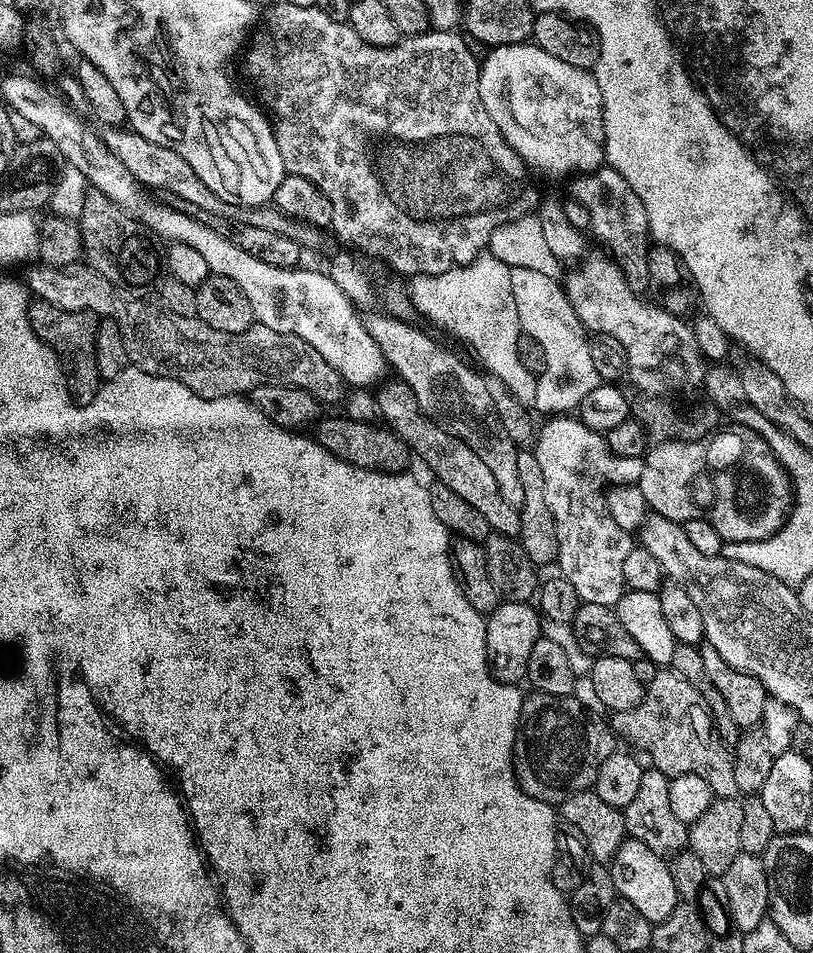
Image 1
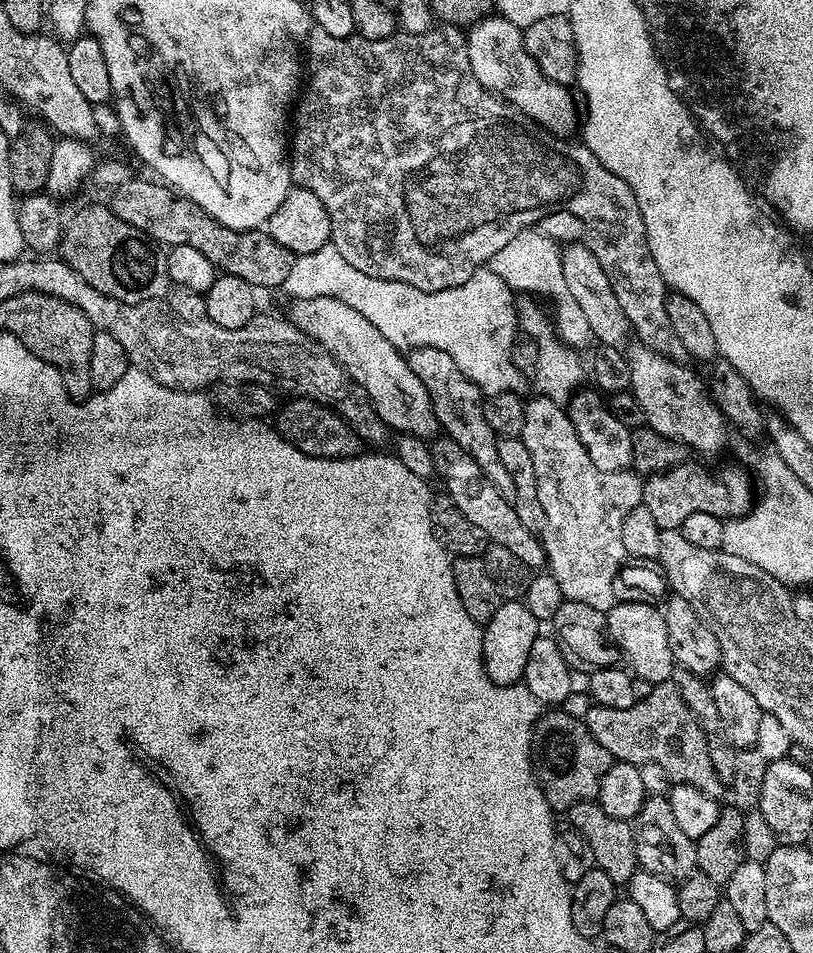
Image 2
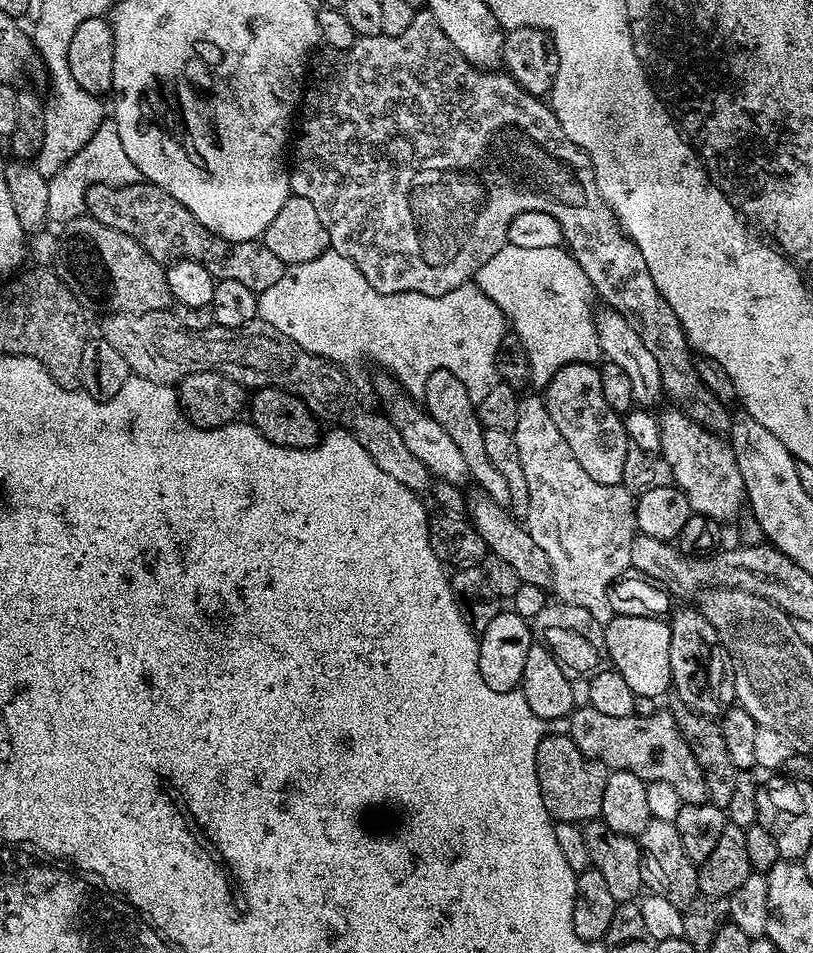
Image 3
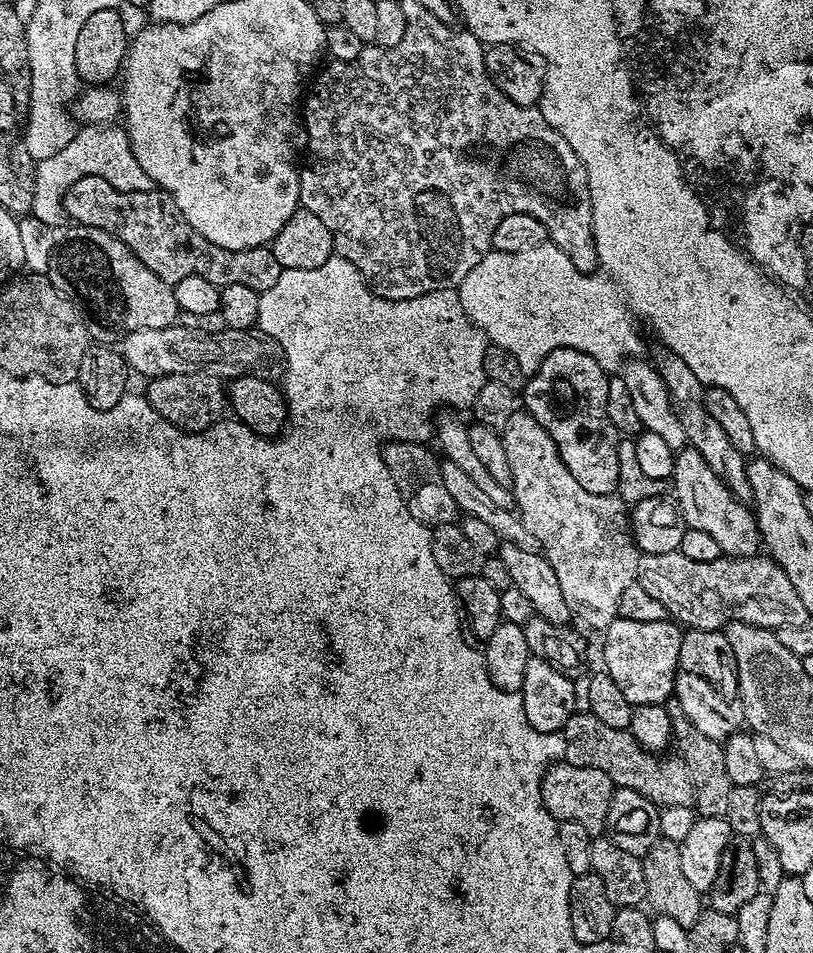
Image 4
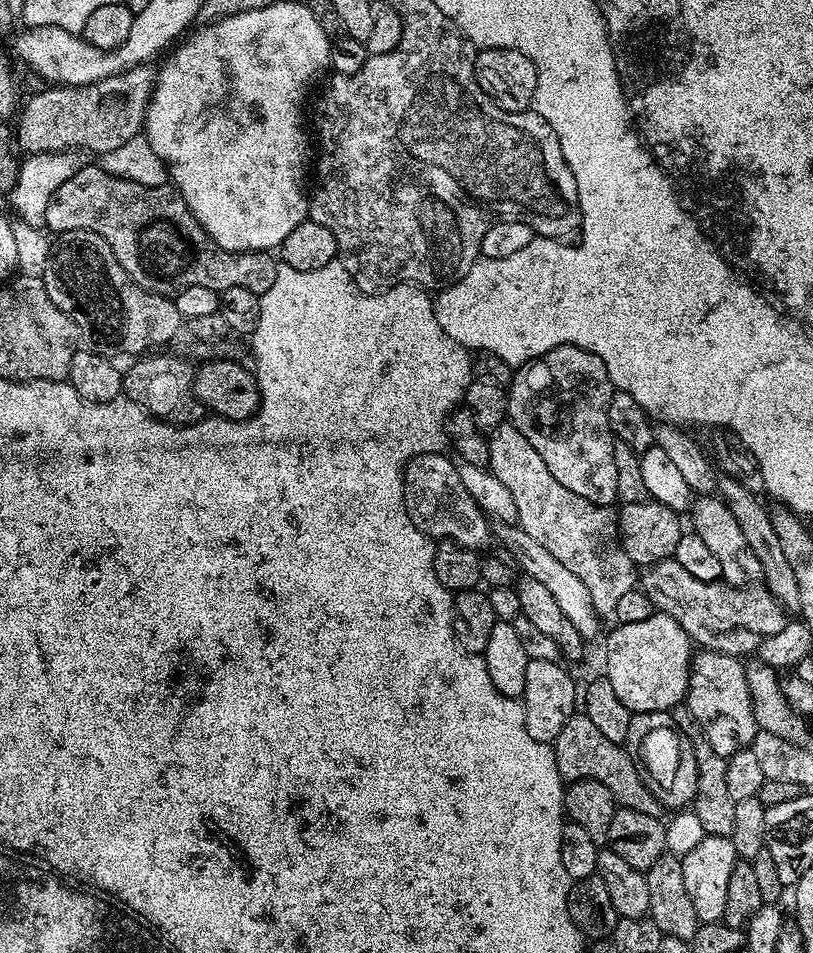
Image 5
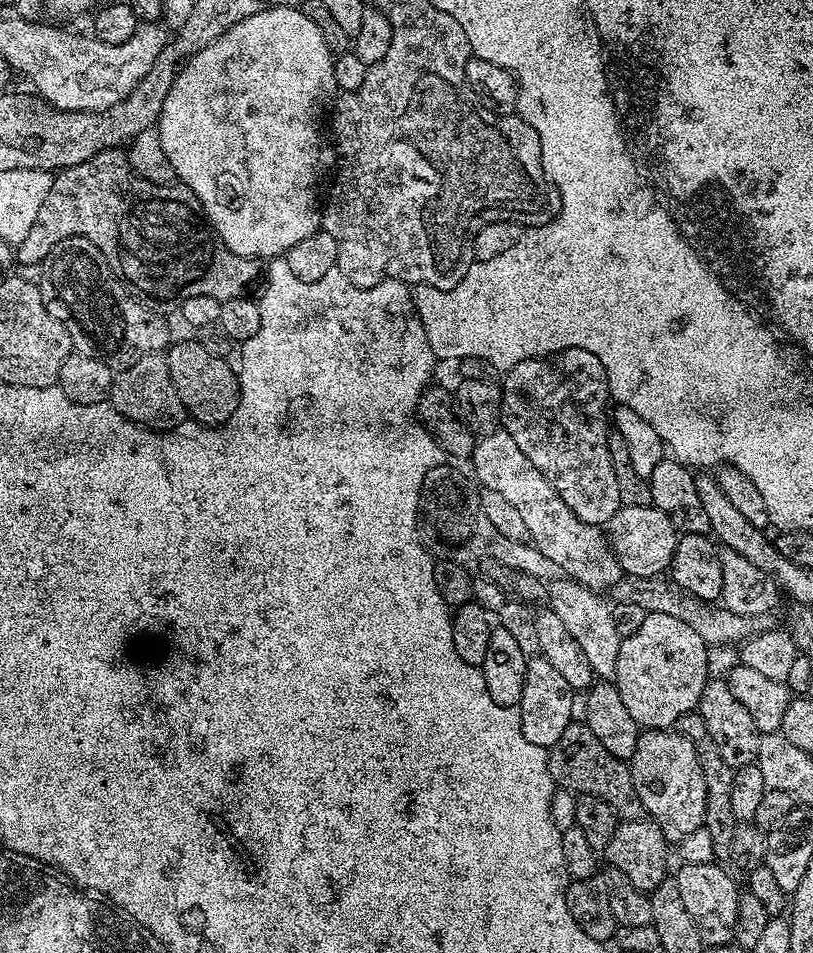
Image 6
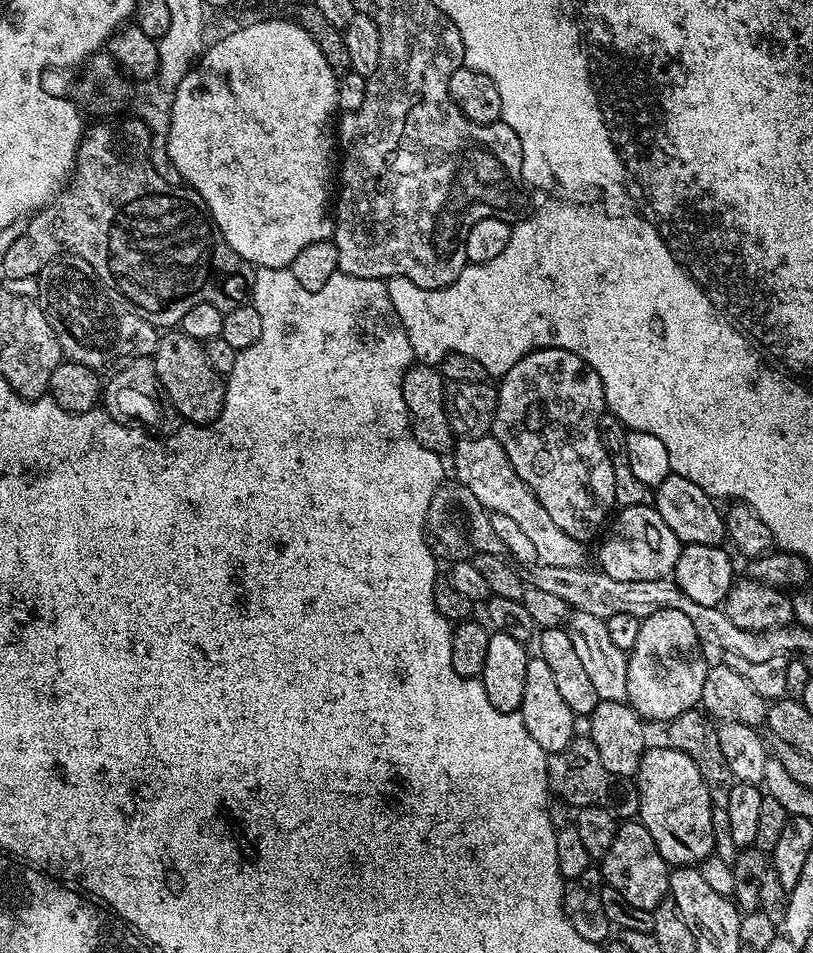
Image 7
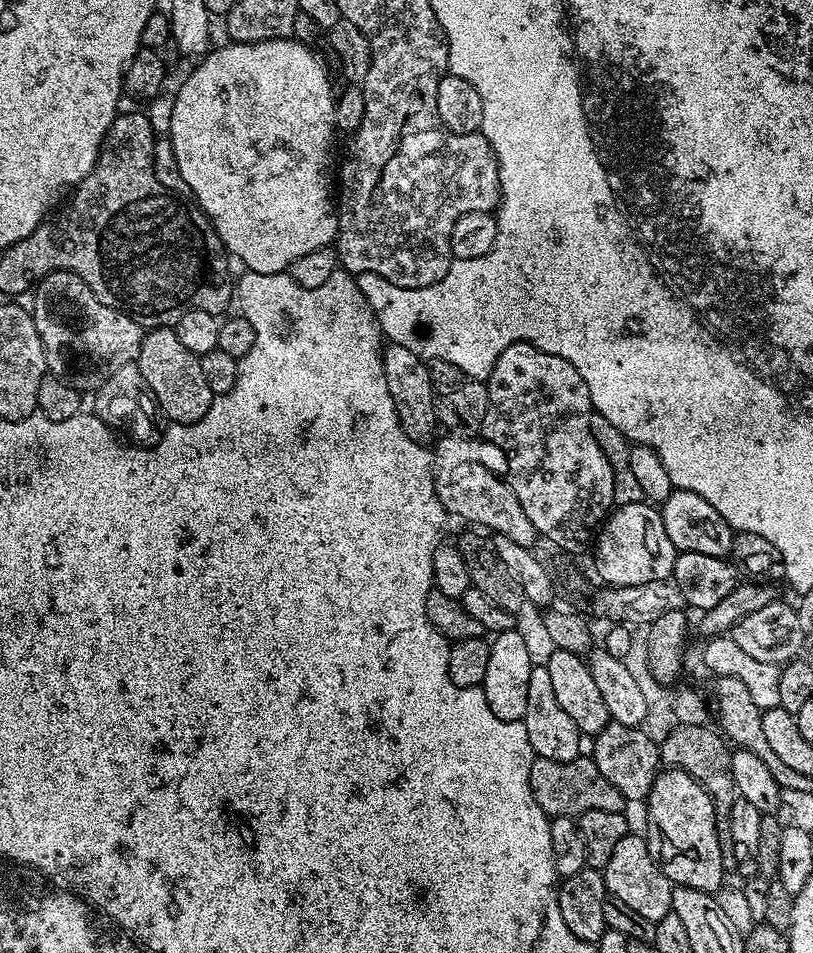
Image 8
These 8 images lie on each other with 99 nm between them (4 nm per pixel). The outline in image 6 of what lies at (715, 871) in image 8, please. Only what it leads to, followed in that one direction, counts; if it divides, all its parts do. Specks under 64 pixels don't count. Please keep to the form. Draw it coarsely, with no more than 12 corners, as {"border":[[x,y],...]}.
{"border":[[645,728],[630,761],[670,842],[704,826],[706,778],[681,732]]}

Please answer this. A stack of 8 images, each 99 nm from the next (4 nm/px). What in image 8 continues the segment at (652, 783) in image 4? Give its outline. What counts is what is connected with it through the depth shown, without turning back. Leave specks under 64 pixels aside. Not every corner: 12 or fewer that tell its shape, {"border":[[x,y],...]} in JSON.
{"border":[[591,755],[533,759],[530,790],[548,817],[624,812]]}

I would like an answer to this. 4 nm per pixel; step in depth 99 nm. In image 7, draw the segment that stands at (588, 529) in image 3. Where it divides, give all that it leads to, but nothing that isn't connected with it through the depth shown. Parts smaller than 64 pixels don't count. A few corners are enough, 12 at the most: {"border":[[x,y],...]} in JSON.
{"border":[[495,436],[454,444],[455,479],[534,542],[539,563],[578,568],[558,530]]}

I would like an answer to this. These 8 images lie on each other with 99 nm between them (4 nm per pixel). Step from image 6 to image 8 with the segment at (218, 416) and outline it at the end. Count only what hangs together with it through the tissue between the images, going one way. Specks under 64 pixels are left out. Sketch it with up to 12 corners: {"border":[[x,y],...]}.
{"border":[[175,327],[145,331],[134,363],[172,424],[207,417],[214,393]]}

